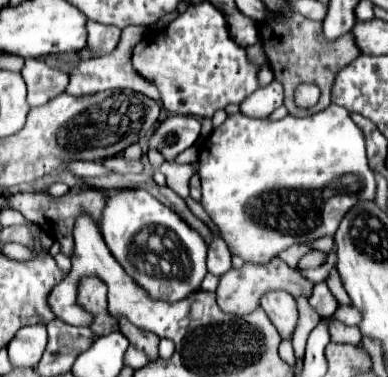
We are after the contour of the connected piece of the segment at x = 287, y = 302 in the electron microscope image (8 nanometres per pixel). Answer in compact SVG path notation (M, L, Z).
M273 291L261 299L261 307L269 315L271 323L277 327L281 339L291 339L297 327L295 299L285 291Z

